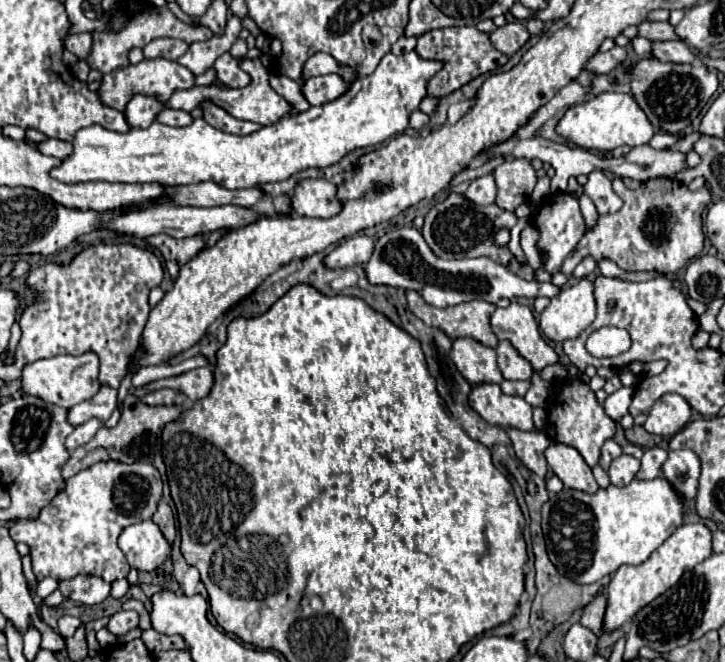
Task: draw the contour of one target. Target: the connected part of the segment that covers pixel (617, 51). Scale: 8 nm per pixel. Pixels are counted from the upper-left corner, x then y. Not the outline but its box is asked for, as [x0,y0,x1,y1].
[586,46,626,74]

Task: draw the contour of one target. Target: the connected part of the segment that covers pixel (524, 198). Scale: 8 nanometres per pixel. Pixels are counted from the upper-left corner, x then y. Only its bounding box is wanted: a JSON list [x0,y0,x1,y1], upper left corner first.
[494,160,538,212]

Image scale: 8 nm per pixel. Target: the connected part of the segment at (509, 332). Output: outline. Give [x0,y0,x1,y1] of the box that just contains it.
[490,302,558,372]

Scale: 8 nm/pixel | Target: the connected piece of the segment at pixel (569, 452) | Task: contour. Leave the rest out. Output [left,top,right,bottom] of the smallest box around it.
[544,442,600,494]

